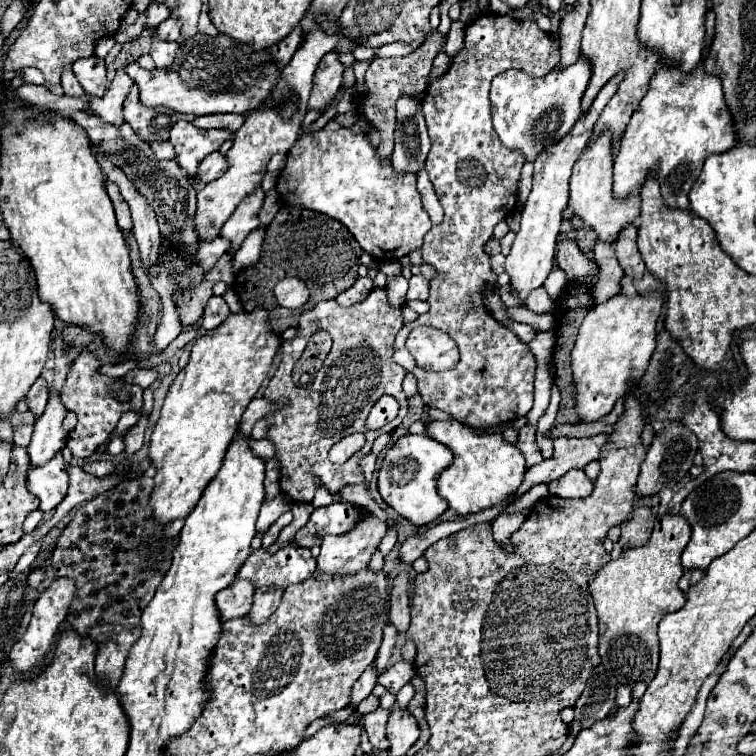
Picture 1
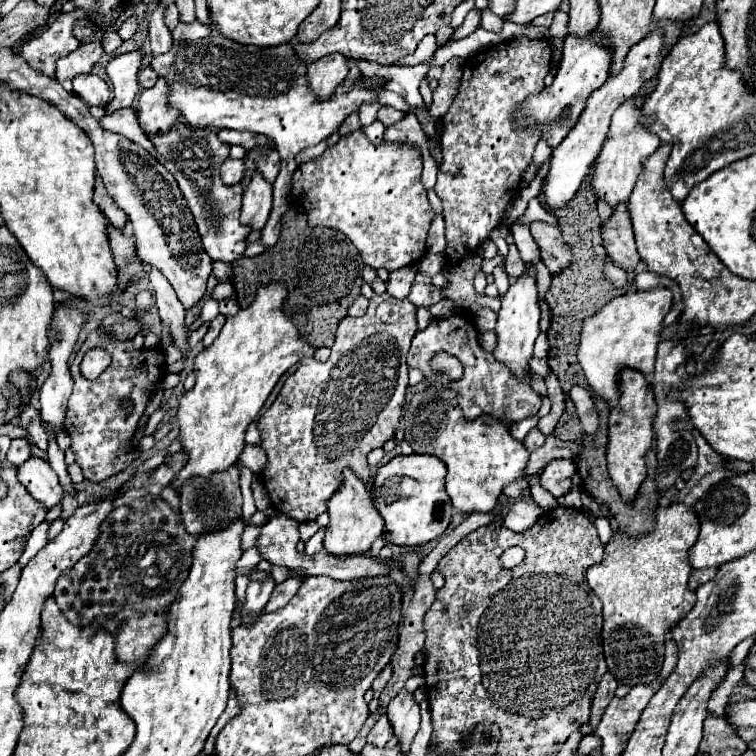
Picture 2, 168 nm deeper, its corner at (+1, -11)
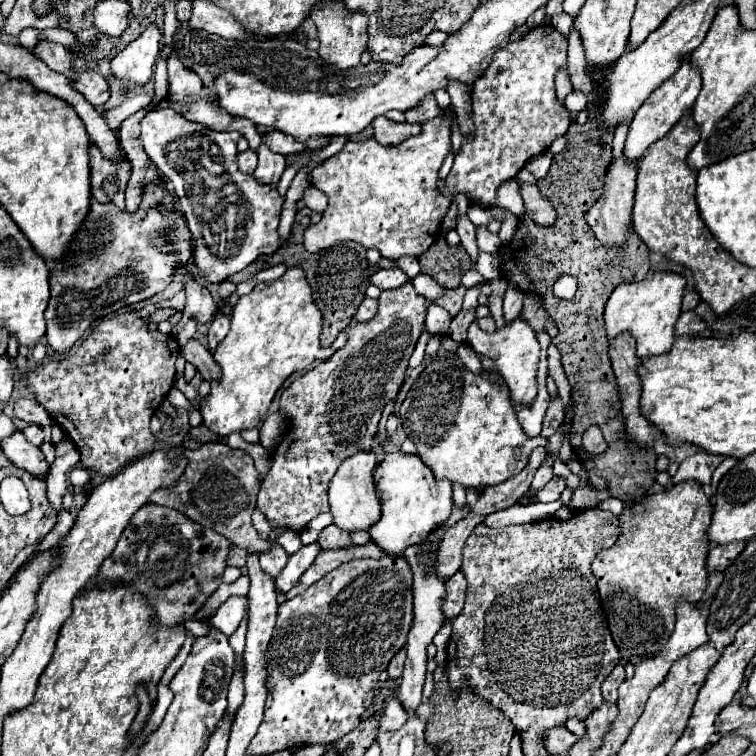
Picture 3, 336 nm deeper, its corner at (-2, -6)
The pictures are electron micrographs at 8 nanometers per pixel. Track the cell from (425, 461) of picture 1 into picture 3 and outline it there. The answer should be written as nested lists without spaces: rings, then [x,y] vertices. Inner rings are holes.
[[[404,452],[386,454],[386,458],[374,470],[374,482],[382,504],[382,518],[368,532],[384,552],[402,554],[404,548],[420,544],[426,536],[448,522],[454,506],[452,484],[440,480],[436,482],[432,470],[420,462],[420,456]]]

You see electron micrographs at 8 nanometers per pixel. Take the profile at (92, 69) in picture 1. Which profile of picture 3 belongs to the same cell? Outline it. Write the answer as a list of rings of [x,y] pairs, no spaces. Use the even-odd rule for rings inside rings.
[[[84,72],[76,82],[74,88],[84,94],[84,98],[92,104],[92,106],[102,106],[108,98],[110,98],[110,84],[104,76],[100,76],[98,72]]]

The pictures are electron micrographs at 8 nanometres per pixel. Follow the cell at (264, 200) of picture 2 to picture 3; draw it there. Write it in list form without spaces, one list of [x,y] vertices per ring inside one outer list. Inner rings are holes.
[[[260,144],[258,148],[258,166],[254,170],[254,178],[260,182],[260,184],[266,184],[266,186],[276,186],[282,172],[286,168],[286,160],[282,154],[276,154],[272,152],[266,144]]]

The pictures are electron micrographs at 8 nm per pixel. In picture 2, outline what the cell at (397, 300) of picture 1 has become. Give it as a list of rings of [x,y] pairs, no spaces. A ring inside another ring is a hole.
[[[409,265],[409,267],[403,267],[403,269],[397,269],[389,275],[389,287],[387,287],[387,293],[391,293],[395,299],[403,299],[409,295],[409,289],[415,281],[415,275],[417,275],[417,267],[415,265]]]

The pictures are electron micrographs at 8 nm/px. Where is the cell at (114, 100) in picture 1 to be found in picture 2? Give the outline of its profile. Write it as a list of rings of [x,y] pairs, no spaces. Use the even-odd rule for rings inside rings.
[[[139,49],[139,51],[115,55],[107,63],[105,71],[113,83],[113,101],[107,105],[107,113],[131,105],[133,99],[137,97],[139,93],[137,73],[141,69],[141,59],[143,59],[143,51]]]

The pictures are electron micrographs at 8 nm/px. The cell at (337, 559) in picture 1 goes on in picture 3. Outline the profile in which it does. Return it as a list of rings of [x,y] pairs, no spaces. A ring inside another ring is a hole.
[[[360,450],[358,454],[348,456],[334,474],[328,488],[328,498],[330,498],[330,514],[338,528],[346,532],[360,532],[360,530],[370,530],[370,526],[374,526],[380,520],[382,510],[372,478],[372,470],[376,462],[378,458],[372,450]]]

